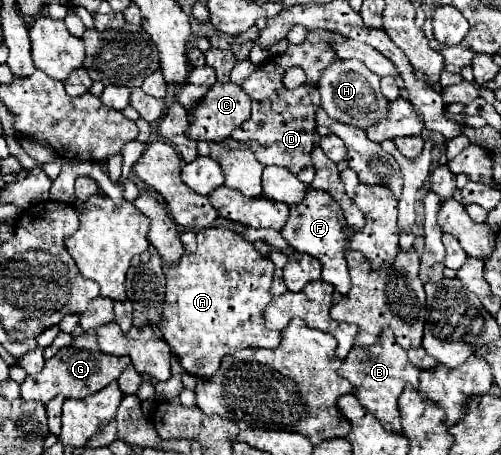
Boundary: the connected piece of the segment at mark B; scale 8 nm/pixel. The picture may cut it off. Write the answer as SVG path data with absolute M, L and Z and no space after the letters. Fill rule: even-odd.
M389 328L381 334L379 344L365 346L365 348L353 346L345 358L345 364L339 368L339 374L343 378L347 378L353 386L357 386L357 392L355 392L357 398L361 400L361 404L365 408L369 408L369 412L373 412L381 420L385 430L389 430L393 434L403 434L397 400L399 400L399 396L407 384L417 388L421 370L415 368L407 360L407 352L397 344L397 340Z

